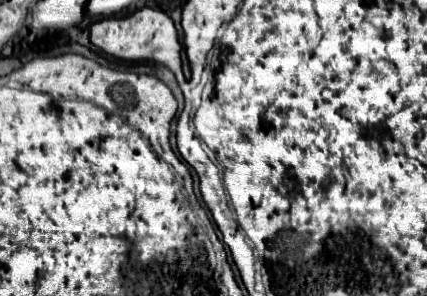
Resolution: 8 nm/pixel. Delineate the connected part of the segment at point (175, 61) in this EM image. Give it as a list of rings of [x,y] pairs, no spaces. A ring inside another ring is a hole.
[[[158,9],[136,10],[130,17],[109,18],[96,21],[90,25],[90,43],[105,55],[117,60],[151,60],[166,66],[175,75],[178,84],[186,82],[182,71],[181,50],[182,45],[176,35],[174,22],[166,13]]]

